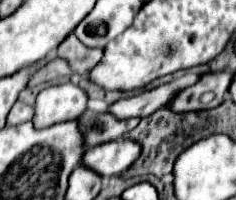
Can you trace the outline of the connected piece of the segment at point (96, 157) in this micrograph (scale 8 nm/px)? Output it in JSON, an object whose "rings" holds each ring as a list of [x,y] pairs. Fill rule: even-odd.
{"rings":[[[119,138],[117,142],[107,142],[85,150],[83,166],[97,172],[99,176],[117,176],[127,170],[139,156],[137,142],[129,138]]]}

